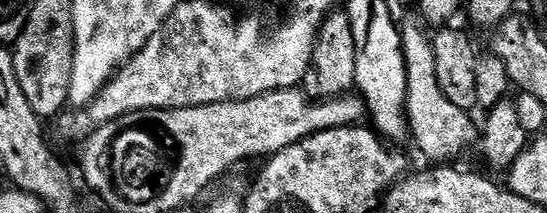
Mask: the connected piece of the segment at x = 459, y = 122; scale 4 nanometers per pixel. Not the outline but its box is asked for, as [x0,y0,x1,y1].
[401,19,480,163]

